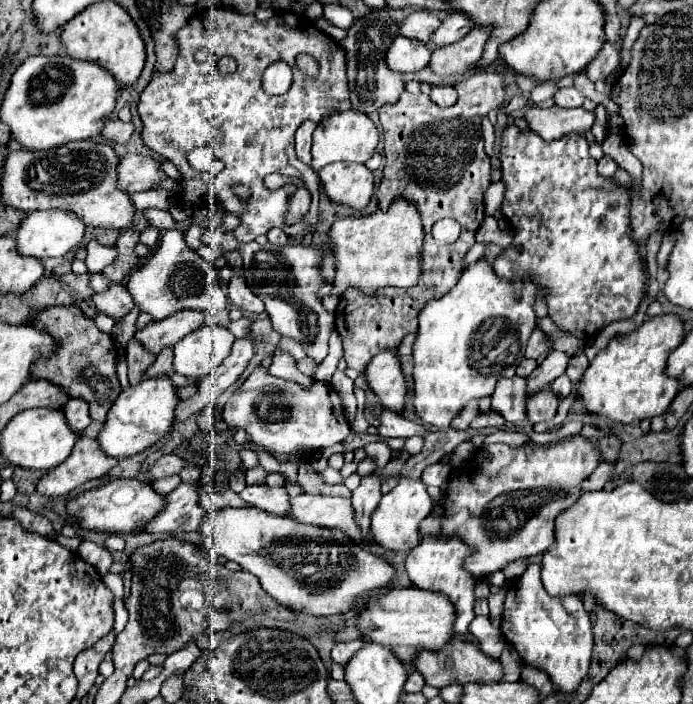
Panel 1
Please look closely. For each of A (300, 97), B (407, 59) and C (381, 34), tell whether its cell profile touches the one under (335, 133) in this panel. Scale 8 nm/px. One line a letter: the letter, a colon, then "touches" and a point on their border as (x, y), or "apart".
A: touches (334, 111)
B: apart
C: touches (360, 111)

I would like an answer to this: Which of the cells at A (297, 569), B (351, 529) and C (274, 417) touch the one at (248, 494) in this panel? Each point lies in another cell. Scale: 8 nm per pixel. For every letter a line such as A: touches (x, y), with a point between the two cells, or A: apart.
A: touches (267, 511)
B: touches (290, 506)
C: apart

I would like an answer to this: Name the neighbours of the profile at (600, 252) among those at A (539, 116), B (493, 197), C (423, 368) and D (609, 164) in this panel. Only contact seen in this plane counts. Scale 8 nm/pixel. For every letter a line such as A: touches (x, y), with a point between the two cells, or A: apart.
A: touches (557, 138)
B: touches (504, 193)
C: touches (531, 279)
D: touches (600, 172)

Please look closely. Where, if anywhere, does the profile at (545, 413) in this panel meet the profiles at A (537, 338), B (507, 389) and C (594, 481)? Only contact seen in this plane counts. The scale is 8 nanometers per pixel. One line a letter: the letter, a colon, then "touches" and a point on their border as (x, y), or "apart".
A: apart
B: touches (526, 406)
C: apart

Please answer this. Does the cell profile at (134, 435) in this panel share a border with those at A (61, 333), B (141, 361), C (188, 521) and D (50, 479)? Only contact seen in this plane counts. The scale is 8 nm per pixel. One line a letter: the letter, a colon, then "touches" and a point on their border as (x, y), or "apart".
A: touches (111, 406)
B: touches (137, 382)
C: apart
D: touches (105, 452)

